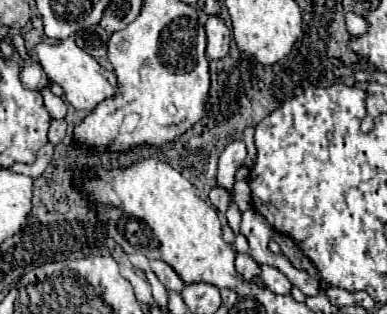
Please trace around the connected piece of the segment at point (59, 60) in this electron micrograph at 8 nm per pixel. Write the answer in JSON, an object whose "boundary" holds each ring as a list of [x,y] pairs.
{"boundary":[[[68,37],[68,39],[60,41],[60,43],[54,43],[54,45],[38,43],[32,49],[32,55],[42,65],[44,73],[50,79],[50,83],[58,83],[64,89],[66,101],[76,109],[92,111],[100,101],[104,101],[106,97],[112,97],[116,93],[118,83],[116,83],[114,73],[100,67],[98,61],[94,57],[90,57],[84,49],[80,49],[72,37]]]}

